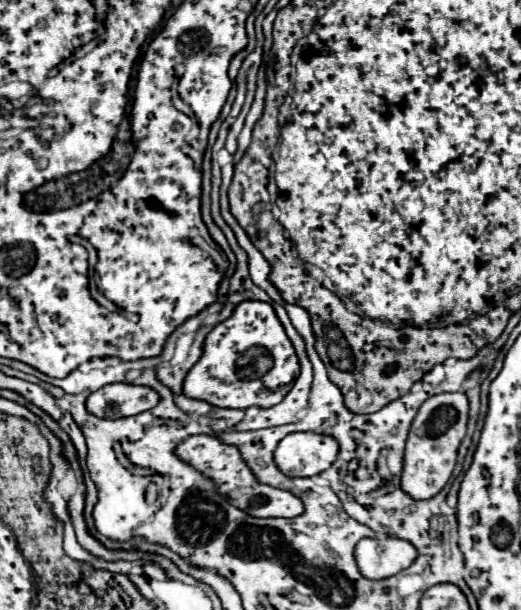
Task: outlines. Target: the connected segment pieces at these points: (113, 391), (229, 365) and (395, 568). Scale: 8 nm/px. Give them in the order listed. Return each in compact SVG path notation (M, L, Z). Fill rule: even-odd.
M107 384L87 398L87 410L97 418L127 418L151 410L159 402L159 394L147 386Z
M241 302L203 342L199 362L187 372L183 394L219 408L271 408L279 404L299 376L299 360L275 310L267 302Z
M363 538L355 548L359 572L369 580L395 576L409 568L415 558L415 546L399 538Z

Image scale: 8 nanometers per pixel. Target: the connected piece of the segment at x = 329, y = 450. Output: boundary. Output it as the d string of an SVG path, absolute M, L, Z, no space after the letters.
M315 432L287 434L275 448L275 464L285 476L309 478L327 470L339 452L339 444L331 436Z

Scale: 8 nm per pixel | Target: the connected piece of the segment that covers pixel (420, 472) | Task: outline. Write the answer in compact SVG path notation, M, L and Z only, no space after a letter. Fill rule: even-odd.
M463 392L435 394L419 408L407 438L401 488L413 500L429 500L447 484L457 462L457 448L467 430L469 402Z

